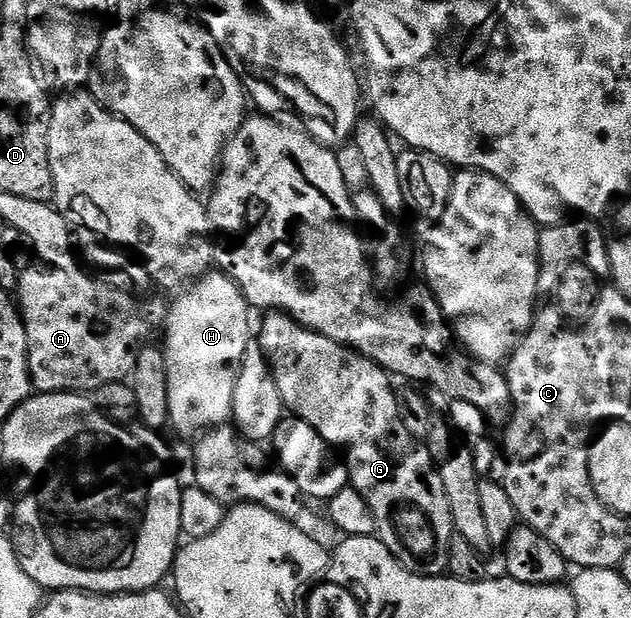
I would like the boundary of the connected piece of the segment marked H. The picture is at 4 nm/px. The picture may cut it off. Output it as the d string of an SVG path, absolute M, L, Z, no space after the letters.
M209 273L201 276L195 283L191 284L187 289L181 290L177 295L180 296L178 296L176 300L171 300L168 309L168 321L165 323L162 332L162 338L164 338L162 350L166 357L166 385L170 393L170 417L168 418L168 422L171 430L176 430L180 435L193 435L193 437L199 437L203 435L205 431L210 431L214 427L223 427L231 420L232 406L234 405L234 385L236 384L236 378L240 372L240 366L242 365L244 354L250 342L250 336L248 336L248 334L250 334L251 331L253 334L254 331L254 323L252 327L251 321L248 320L250 308L246 301L246 297L240 292L240 286L238 286L230 276L223 273Z

